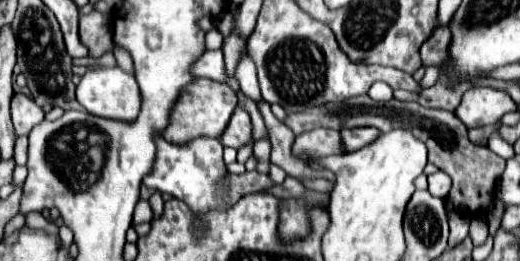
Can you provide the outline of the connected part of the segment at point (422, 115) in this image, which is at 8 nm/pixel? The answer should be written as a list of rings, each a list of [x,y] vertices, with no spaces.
[[[368,95],[352,97],[340,103],[324,103],[318,107],[308,107],[300,113],[288,113],[284,119],[284,125],[288,125],[294,135],[316,129],[316,127],[328,127],[328,129],[352,129],[352,127],[376,127],[380,131],[390,131],[392,127],[408,129],[416,139],[420,139],[428,147],[428,161],[434,163],[438,169],[450,175],[452,179],[452,191],[446,199],[446,209],[464,209],[470,215],[478,215],[478,211],[488,211],[492,197],[494,197],[494,177],[504,171],[504,159],[500,159],[496,153],[492,153],[488,147],[478,147],[468,141],[468,129],[456,119],[450,111],[440,109],[428,109],[422,107],[416,101],[396,101],[390,99],[386,103],[376,103]]]

